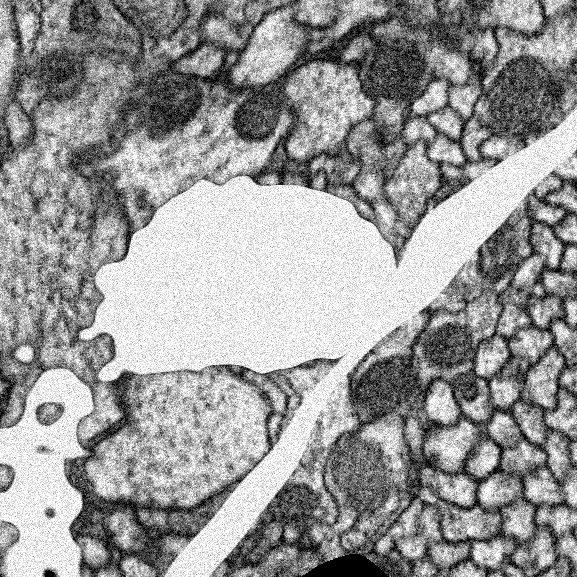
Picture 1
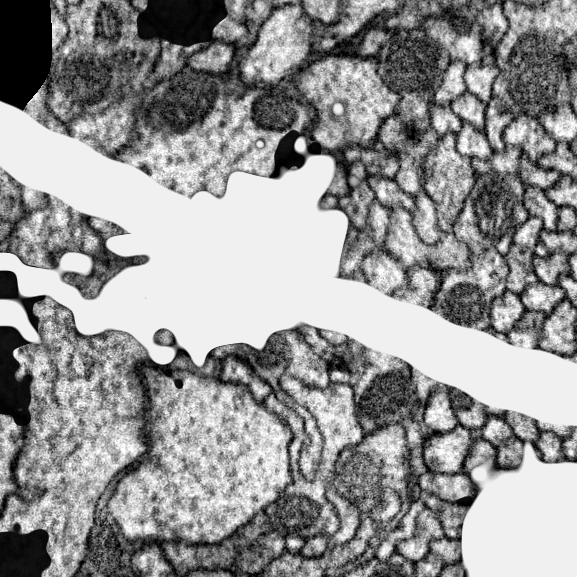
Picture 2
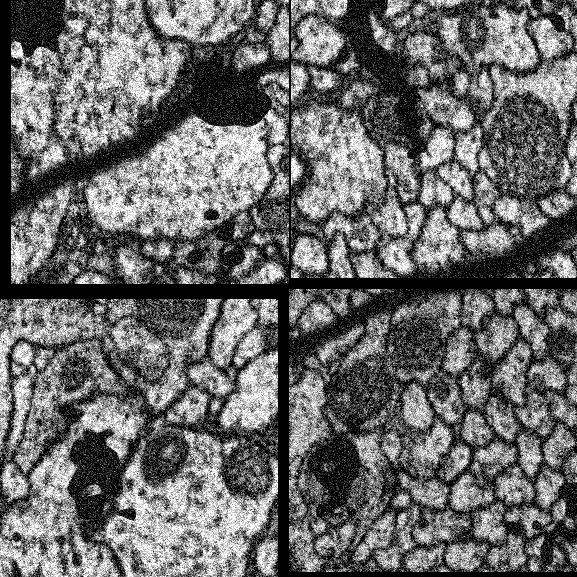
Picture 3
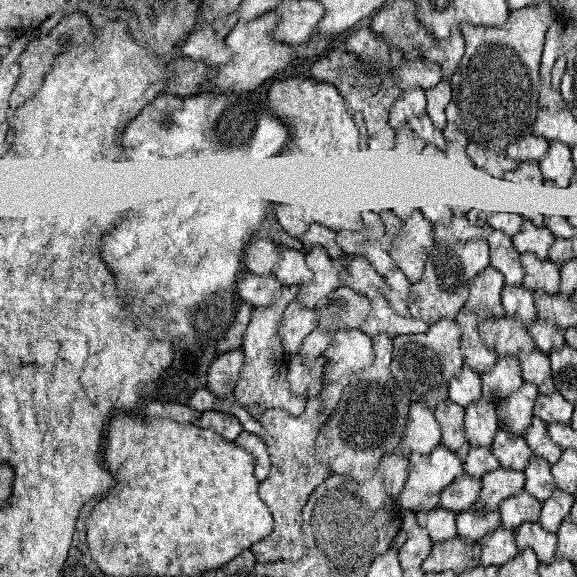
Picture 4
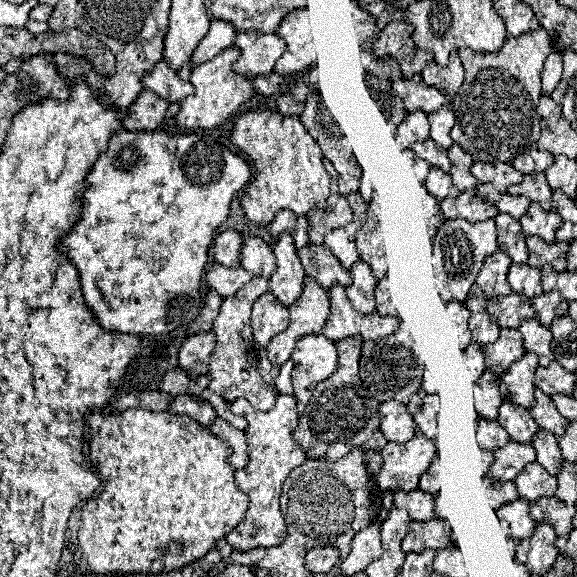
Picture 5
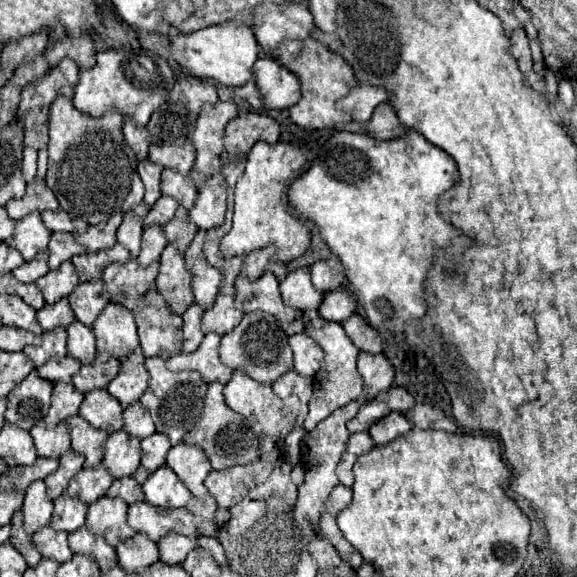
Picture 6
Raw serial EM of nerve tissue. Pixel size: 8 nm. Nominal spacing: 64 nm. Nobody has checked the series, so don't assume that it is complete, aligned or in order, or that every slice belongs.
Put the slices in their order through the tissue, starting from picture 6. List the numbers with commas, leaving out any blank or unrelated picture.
6, 4, 5, 3, 1, 2

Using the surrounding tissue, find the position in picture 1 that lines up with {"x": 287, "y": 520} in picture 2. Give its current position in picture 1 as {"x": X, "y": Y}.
{"x": 286, "y": 509}

